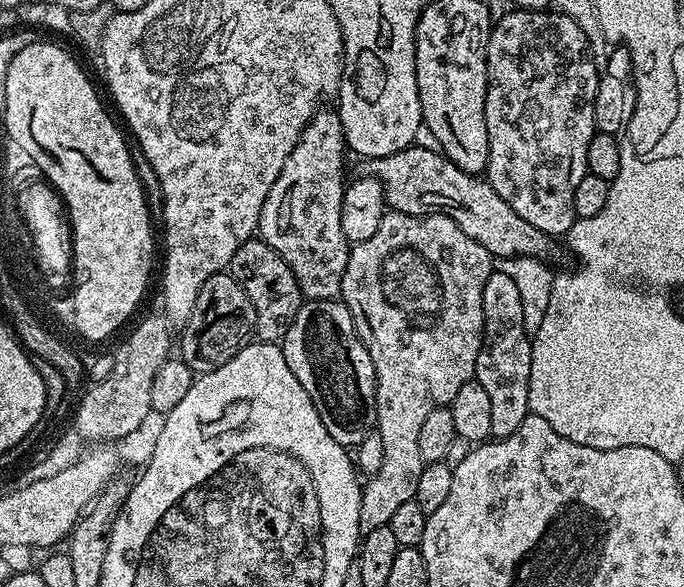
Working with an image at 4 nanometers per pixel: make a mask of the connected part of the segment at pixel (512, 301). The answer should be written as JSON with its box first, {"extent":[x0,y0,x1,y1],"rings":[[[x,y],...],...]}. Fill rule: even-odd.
{"extent":[474,270,532,438],"rings":[[[493,270],[490,278],[486,278],[486,290],[482,290],[482,314],[484,337],[474,379],[486,389],[486,394],[490,397],[492,436],[499,438],[514,434],[530,414],[532,341],[524,325],[518,286],[508,275]]]}

